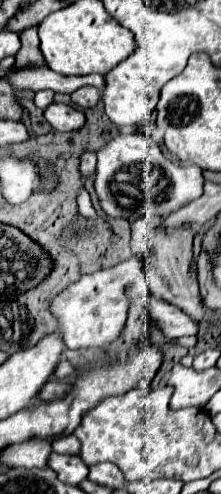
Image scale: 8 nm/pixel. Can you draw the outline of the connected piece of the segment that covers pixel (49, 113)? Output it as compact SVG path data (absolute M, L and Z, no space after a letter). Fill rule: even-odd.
M50 104L44 110L44 118L58 132L72 132L84 126L84 112L76 110L70 104Z

